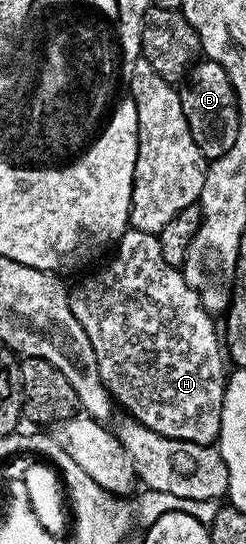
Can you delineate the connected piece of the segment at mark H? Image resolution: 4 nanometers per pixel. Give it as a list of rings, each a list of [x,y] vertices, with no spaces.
[[[128,228],[119,237],[114,254],[115,259],[104,270],[99,270],[96,274],[81,279],[75,287],[72,285],[67,296],[73,316],[77,316],[77,324],[81,324],[81,328],[85,328],[85,336],[89,336],[89,344],[93,344],[93,352],[97,356],[97,368],[101,372],[101,380],[105,384],[105,388],[111,393],[111,397],[117,403],[118,409],[120,406],[121,409],[127,410],[123,412],[143,424],[145,428],[149,428],[161,436],[169,436],[186,442],[196,442],[202,446],[212,445],[219,437],[221,408],[223,407],[223,397],[225,396],[228,380],[225,370],[223,374],[225,354],[221,349],[220,331],[219,334],[215,331],[216,319],[207,313],[207,309],[201,304],[197,292],[193,288],[189,288],[189,284],[183,279],[182,269],[177,266],[170,266],[165,260],[165,256],[161,256],[161,244],[156,235],[144,230]]]

